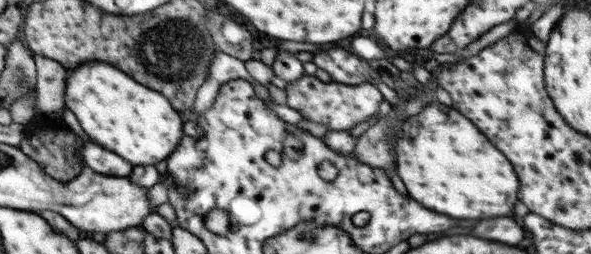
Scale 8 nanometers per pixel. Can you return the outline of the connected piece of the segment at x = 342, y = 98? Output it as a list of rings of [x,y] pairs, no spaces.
[[[303,74],[301,78],[286,85],[286,105],[299,111],[303,119],[321,123],[327,131],[350,131],[358,123],[366,121],[373,110],[374,97],[377,95],[376,84],[369,81],[359,85],[345,85],[344,83],[325,83],[316,76]]]

